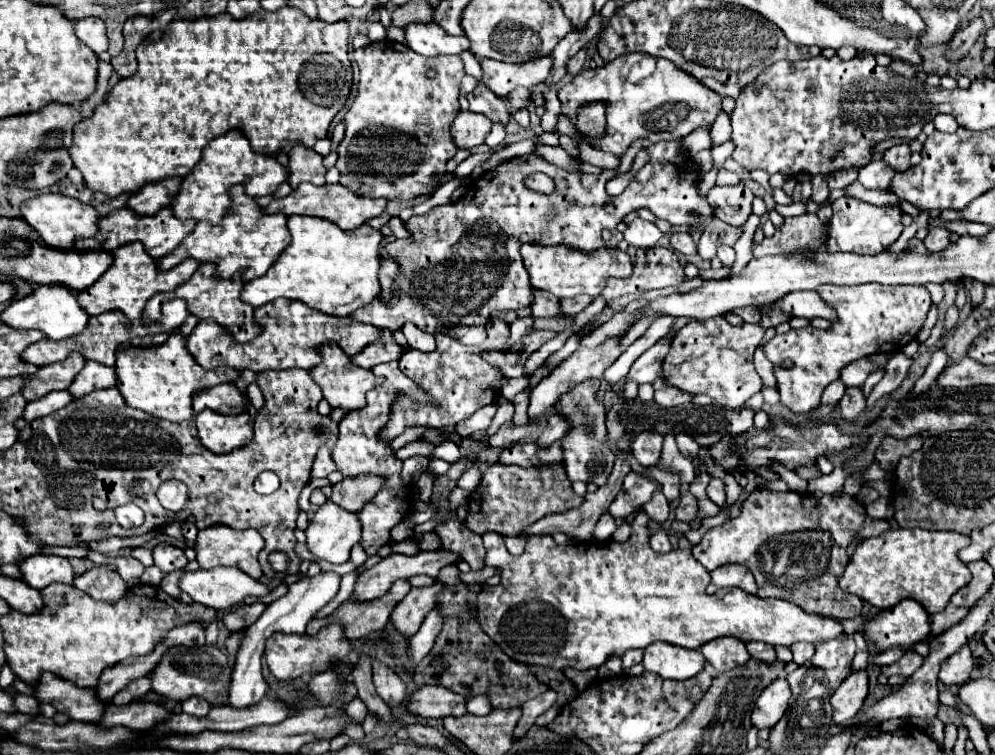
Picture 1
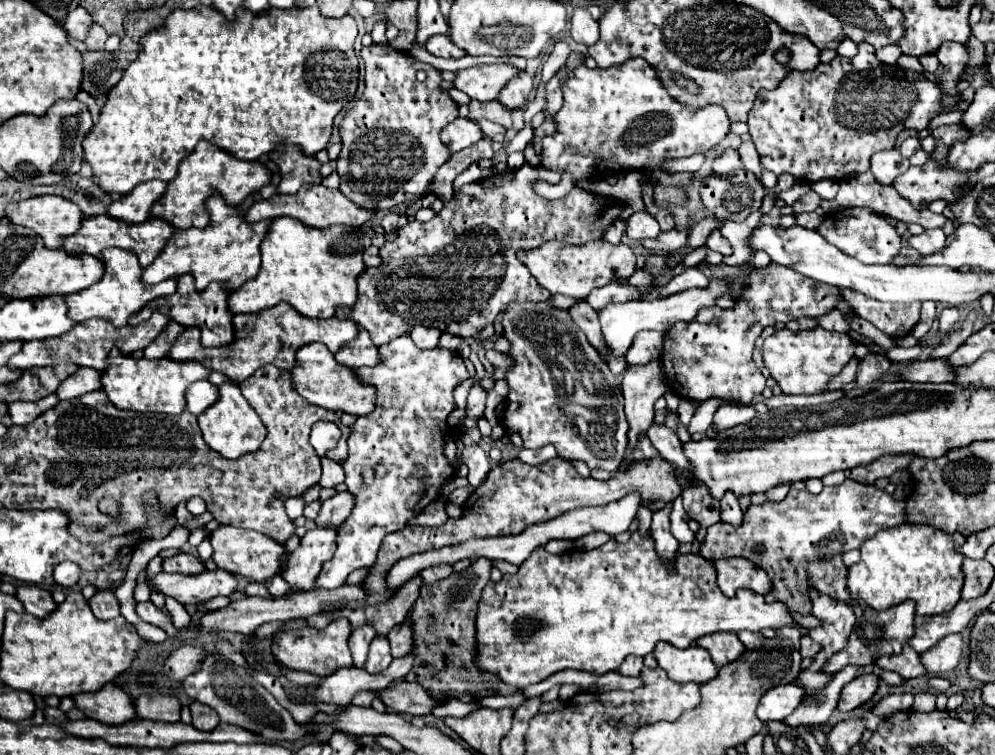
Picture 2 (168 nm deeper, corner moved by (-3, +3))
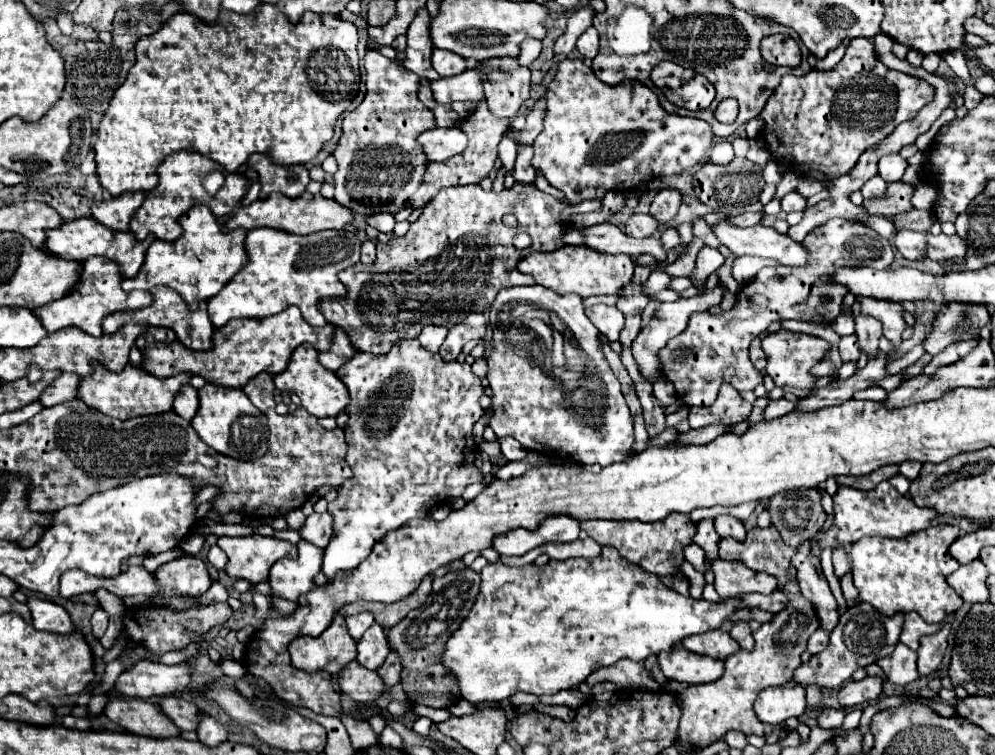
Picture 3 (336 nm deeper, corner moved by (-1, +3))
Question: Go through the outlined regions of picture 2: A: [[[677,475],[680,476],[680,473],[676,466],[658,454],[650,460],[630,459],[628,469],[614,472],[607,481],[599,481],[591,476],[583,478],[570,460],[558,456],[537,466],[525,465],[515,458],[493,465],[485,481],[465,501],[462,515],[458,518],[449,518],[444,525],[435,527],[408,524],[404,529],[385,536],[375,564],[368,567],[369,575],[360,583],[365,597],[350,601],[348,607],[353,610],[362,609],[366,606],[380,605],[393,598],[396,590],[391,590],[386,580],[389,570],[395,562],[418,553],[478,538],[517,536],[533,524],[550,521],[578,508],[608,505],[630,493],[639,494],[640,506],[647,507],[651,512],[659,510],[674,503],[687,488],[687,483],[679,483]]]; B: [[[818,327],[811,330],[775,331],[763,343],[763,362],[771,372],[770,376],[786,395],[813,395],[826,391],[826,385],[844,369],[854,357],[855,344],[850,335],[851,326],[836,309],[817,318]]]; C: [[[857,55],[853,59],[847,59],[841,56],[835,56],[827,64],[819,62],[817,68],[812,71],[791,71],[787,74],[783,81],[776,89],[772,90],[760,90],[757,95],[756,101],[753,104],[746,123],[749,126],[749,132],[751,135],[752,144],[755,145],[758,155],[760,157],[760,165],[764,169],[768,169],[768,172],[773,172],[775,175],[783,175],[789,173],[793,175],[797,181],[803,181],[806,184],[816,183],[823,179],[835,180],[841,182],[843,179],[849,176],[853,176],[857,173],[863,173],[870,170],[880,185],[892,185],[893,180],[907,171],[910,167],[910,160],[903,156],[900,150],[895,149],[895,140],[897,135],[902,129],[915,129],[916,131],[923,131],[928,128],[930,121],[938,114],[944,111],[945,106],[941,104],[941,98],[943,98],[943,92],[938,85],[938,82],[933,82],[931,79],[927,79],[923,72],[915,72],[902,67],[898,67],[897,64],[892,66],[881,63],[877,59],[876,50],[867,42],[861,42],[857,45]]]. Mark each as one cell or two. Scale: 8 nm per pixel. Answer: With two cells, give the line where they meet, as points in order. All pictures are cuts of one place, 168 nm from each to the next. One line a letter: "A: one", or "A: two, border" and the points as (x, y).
A: one
B: two, border (818, 326), (827, 330), (848, 334)
C: two, border (893, 148), (876, 152), (869, 159), (870, 169)

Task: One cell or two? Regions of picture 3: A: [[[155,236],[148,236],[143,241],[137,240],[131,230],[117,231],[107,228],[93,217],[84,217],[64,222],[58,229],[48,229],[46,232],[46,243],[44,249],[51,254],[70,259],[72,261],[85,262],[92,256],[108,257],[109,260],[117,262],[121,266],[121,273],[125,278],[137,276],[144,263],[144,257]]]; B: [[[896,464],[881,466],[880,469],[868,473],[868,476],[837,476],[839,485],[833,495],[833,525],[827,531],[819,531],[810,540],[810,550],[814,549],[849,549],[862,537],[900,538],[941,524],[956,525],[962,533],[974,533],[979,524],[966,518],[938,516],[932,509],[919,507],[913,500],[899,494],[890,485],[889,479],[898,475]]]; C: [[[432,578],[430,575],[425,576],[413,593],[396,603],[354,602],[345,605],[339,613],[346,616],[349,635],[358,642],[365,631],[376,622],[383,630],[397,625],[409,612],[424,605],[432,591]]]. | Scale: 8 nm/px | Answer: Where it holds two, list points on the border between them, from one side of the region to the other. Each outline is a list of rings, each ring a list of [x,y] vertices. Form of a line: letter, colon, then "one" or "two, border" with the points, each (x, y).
A: one
B: two, border (888, 480), (883, 480), (869, 489), (857, 488), (847, 483), (839, 485)
C: two, border (346, 616), (368, 611), (375, 622)

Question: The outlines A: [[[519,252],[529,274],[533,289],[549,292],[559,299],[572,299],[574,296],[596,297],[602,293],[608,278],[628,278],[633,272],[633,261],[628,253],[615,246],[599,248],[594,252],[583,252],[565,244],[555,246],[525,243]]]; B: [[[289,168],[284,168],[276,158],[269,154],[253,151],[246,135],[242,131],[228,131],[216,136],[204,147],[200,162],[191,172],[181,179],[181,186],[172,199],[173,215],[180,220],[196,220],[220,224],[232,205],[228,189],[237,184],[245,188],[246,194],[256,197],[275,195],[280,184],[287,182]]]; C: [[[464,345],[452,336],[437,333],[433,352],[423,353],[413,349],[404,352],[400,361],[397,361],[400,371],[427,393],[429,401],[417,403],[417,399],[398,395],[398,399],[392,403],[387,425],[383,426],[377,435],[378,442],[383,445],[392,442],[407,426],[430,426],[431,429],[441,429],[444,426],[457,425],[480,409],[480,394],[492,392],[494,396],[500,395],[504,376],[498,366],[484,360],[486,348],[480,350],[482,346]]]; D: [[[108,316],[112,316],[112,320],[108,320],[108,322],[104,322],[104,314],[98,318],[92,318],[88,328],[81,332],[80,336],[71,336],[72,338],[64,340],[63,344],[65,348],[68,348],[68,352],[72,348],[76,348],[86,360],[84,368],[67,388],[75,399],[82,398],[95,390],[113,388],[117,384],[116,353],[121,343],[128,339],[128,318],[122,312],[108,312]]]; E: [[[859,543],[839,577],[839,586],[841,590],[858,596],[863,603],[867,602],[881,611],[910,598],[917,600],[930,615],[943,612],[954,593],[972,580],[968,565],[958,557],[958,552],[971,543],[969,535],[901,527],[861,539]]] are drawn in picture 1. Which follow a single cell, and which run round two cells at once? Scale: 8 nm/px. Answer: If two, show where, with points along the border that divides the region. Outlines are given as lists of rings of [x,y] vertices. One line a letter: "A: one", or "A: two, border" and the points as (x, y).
A: one
B: one
C: one
D: two, border (86, 361), (94, 360), (105, 365), (114, 366)
E: one

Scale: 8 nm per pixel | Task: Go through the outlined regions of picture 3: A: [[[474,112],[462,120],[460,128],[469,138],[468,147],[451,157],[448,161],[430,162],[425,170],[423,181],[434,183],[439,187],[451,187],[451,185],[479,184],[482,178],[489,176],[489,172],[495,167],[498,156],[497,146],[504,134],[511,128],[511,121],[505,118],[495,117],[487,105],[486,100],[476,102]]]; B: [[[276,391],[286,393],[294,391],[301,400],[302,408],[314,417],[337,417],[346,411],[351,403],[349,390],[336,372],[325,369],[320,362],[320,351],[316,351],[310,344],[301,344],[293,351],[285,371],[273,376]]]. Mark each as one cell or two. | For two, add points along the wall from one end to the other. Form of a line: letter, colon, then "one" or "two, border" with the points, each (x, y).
A: one
B: one

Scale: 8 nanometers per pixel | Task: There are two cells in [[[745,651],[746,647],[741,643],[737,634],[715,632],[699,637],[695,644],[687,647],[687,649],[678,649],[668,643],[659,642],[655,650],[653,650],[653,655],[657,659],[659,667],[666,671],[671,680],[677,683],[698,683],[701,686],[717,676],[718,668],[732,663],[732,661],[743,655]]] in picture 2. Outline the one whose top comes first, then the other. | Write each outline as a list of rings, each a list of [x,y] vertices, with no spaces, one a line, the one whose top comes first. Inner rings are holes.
[[[730,632],[708,633],[699,637],[695,645],[709,652],[717,668],[732,663],[746,651],[737,634]]]
[[[665,642],[653,650],[659,667],[677,683],[693,682],[701,686],[717,676],[718,668],[709,652],[693,644],[687,649],[678,649]]]

